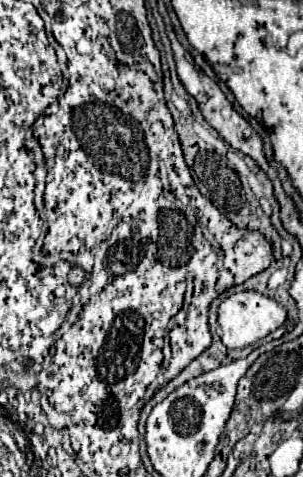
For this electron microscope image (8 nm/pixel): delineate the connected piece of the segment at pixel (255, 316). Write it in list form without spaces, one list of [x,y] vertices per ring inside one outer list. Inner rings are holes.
[[[243,291],[227,297],[219,305],[219,327],[221,327],[221,341],[227,349],[239,349],[247,347],[251,343],[257,343],[277,327],[281,327],[287,319],[287,311],[273,299],[255,293],[255,291]]]

